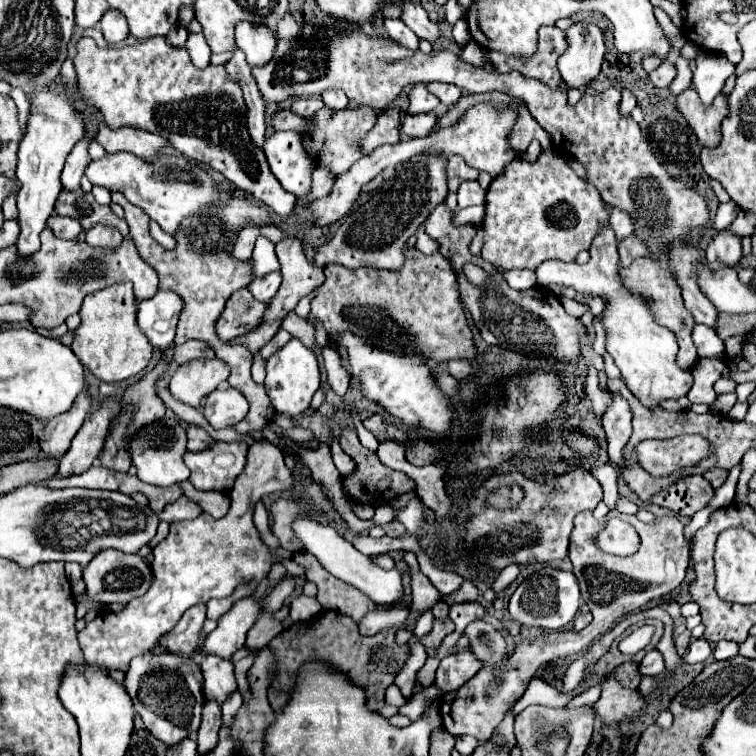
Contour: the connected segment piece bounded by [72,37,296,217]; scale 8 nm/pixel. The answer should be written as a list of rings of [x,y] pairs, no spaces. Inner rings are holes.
[[[82,37],[76,43],[72,63],[78,73],[82,99],[102,113],[108,127],[136,127],[156,133],[168,139],[184,157],[222,173],[280,217],[294,209],[296,197],[282,189],[266,163],[264,151],[248,139],[242,91],[238,83],[228,79],[224,65],[198,69],[192,65],[186,49],[172,47],[164,37],[152,37],[134,47],[120,49],[102,49],[94,39]]]

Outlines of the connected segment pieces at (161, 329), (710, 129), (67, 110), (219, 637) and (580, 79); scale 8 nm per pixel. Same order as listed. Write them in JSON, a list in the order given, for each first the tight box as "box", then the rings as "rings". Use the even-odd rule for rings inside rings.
[{"box":[138,291,180,349],"rings":[[[158,291],[154,297],[138,303],[138,327],[152,347],[166,349],[174,341],[180,315],[180,297],[172,291]]]},{"box":[676,89,726,147],"rings":[[[686,89],[676,97],[676,109],[688,121],[702,147],[716,147],[716,143],[720,143],[720,123],[726,117],[726,99],[722,95],[718,95],[712,105],[704,105],[696,89]]]},{"box":[16,83,94,257],"rings":[[[54,83],[46,89],[38,89],[34,93],[32,111],[28,117],[28,131],[18,149],[18,169],[16,169],[16,177],[22,181],[22,189],[16,197],[18,225],[20,225],[20,235],[16,239],[16,253],[20,257],[28,257],[40,249],[38,235],[42,233],[48,217],[54,211],[54,203],[60,195],[60,183],[62,183],[62,191],[80,189],[80,179],[84,175],[84,167],[90,161],[88,143],[94,139],[94,133],[90,133],[86,137],[82,137],[82,135],[84,135],[84,121],[82,121],[80,113],[74,111],[72,99],[68,97],[66,91],[62,91]]]},{"box":[200,597,262,659],"rings":[[[244,597],[228,611],[228,615],[222,615],[218,619],[218,627],[206,637],[200,655],[218,655],[222,659],[232,659],[232,655],[238,651],[238,645],[244,645],[248,629],[254,625],[254,621],[260,615],[262,599]]]},{"box":[558,23,604,89],"rings":[[[576,23],[568,31],[568,51],[558,59],[568,89],[582,89],[594,81],[604,63],[604,37],[596,25]]]}]

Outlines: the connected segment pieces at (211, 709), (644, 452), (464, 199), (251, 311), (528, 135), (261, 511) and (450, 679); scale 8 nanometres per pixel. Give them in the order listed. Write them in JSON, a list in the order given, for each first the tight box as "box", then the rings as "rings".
[{"box":[198,701,222,755],"rings":[[[208,701],[204,705],[202,711],[202,725],[198,731],[198,753],[206,755],[210,753],[216,743],[218,743],[218,733],[222,727],[222,713],[220,713],[220,705]]]},{"box":[638,435,710,477],"rings":[[[678,435],[672,439],[654,439],[638,445],[640,465],[656,477],[694,465],[708,455],[710,445],[698,435]]]},{"box":[458,181,486,207],"rings":[[[464,181],[458,189],[458,207],[484,205],[484,197],[486,197],[486,189],[482,189],[478,181]]]},{"box":[216,287,264,341],"rings":[[[246,287],[238,289],[216,321],[218,339],[230,341],[236,335],[244,335],[244,331],[252,331],[252,327],[260,323],[260,315],[264,315],[264,303],[252,299],[252,293]]]},{"box":[508,103,552,153],"rings":[[[518,103],[516,113],[518,113],[516,123],[514,123],[514,127],[512,127],[510,135],[508,135],[508,145],[510,145],[510,149],[514,153],[518,153],[518,151],[524,153],[532,139],[540,141],[542,149],[552,147],[552,143],[548,139],[548,133],[536,123],[536,119],[532,119],[532,115],[530,115],[530,111],[528,111],[528,107],[524,103]]]},{"box":[254,501,280,549],"rings":[[[262,501],[256,505],[256,511],[254,511],[254,525],[258,527],[260,537],[262,537],[262,541],[264,541],[268,547],[272,547],[272,549],[280,547],[278,539],[272,537],[272,533],[270,533],[270,527],[268,527],[268,511],[266,511],[266,507],[264,507]]]},{"box":[434,649,480,693],"rings":[[[462,649],[440,661],[440,667],[436,669],[434,685],[442,693],[450,693],[450,691],[456,691],[456,687],[462,687],[478,671],[480,671],[480,667],[478,667],[478,663],[474,663],[472,653],[468,649]]]}]

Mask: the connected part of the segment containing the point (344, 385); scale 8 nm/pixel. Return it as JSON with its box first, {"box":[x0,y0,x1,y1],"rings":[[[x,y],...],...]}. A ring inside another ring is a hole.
{"box":[322,345,350,395],"rings":[[[326,345],[322,349],[322,355],[324,355],[324,365],[326,365],[326,371],[328,371],[328,383],[332,387],[332,391],[336,395],[344,395],[346,389],[348,389],[348,383],[350,383],[350,375],[344,373],[344,367],[340,363],[340,357],[338,357],[338,351],[334,345]]]}

